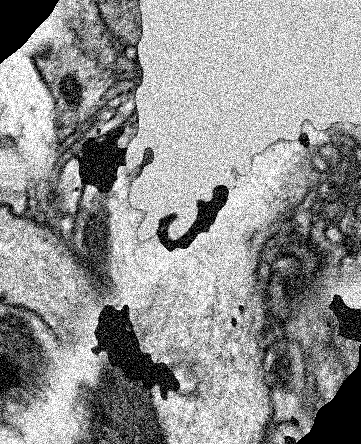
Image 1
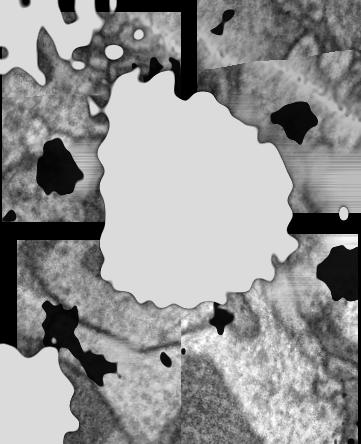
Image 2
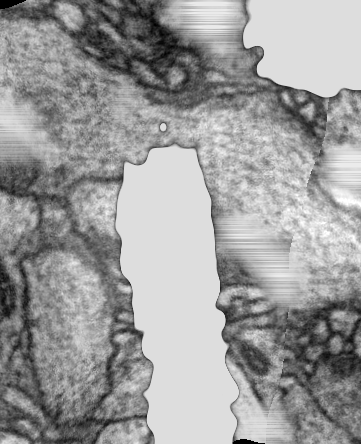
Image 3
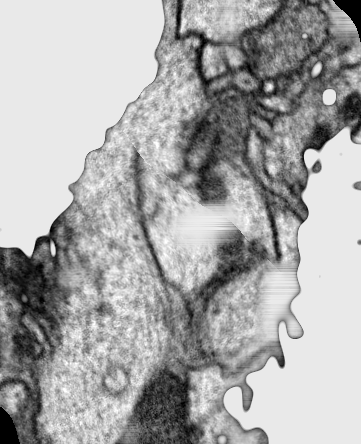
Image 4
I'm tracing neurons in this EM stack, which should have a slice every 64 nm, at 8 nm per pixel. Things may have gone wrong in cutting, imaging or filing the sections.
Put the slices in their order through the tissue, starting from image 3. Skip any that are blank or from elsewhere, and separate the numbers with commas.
3, 1, 4, 2

